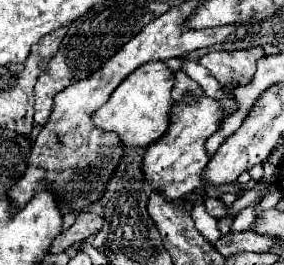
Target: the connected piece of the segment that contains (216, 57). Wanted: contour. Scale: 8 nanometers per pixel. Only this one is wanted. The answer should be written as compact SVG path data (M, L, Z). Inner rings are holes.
M261 47L247 49L247 51L213 51L199 59L203 67L211 71L211 75L221 85L247 85L253 81L257 61L265 57L265 51Z

